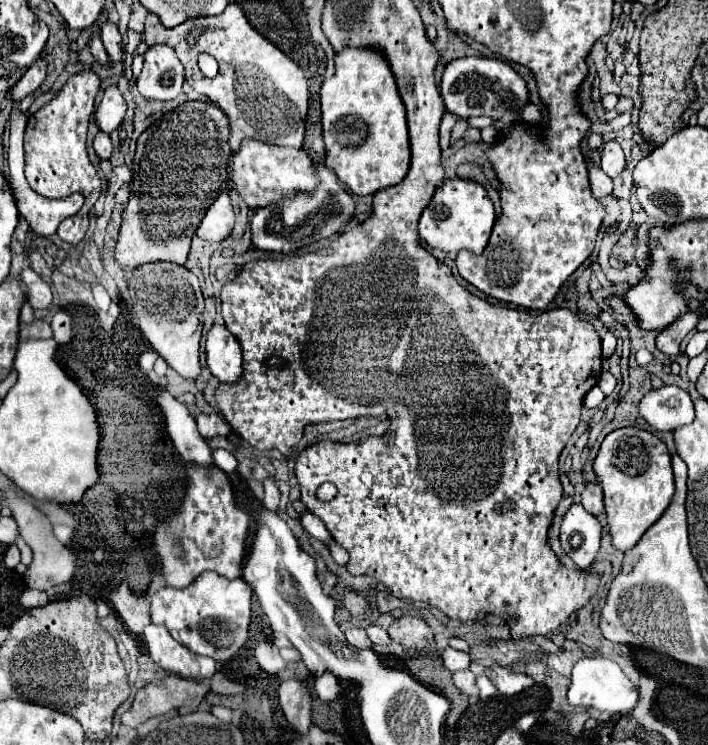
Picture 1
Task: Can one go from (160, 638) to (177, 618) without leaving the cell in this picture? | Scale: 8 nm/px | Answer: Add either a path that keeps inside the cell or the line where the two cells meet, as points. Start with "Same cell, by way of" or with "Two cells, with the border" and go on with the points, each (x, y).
Two cells, with the border (152, 623), (163, 625), (178, 643), (184, 645), (192, 653), (211, 657), (216, 662)

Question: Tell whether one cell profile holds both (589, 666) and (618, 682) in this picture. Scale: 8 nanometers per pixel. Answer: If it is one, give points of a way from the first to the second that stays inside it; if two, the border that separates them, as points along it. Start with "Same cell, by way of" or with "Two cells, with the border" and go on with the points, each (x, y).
Same cell, by way of (603, 677)

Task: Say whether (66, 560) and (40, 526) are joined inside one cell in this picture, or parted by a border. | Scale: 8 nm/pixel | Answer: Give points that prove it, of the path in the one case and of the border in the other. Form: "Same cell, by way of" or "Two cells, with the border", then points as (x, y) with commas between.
Same cell, by way of (45, 548)

